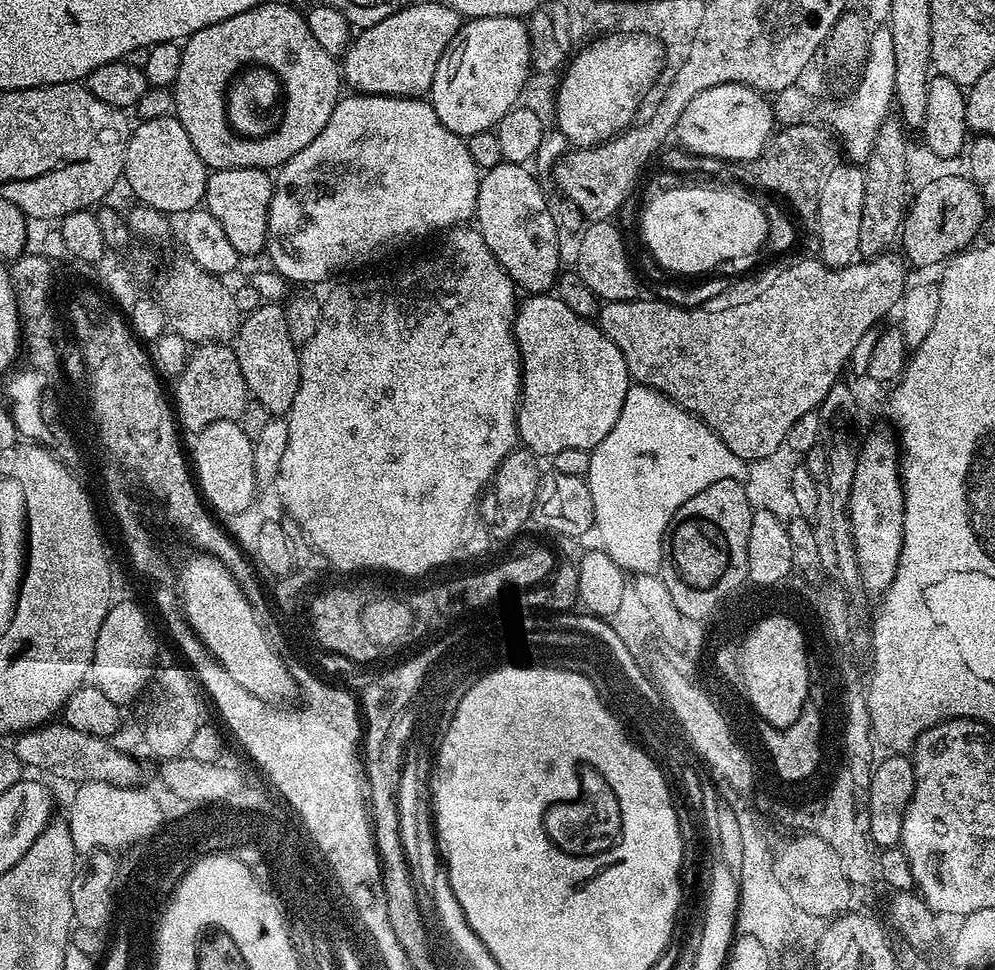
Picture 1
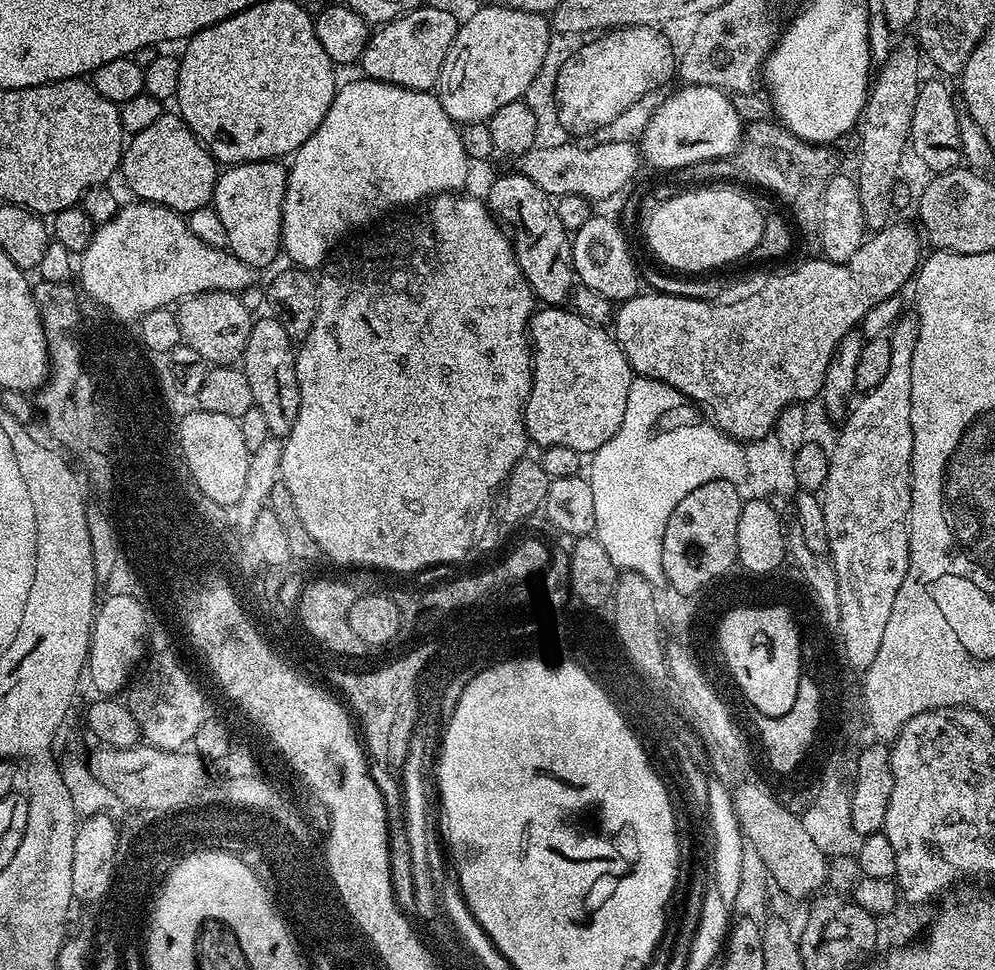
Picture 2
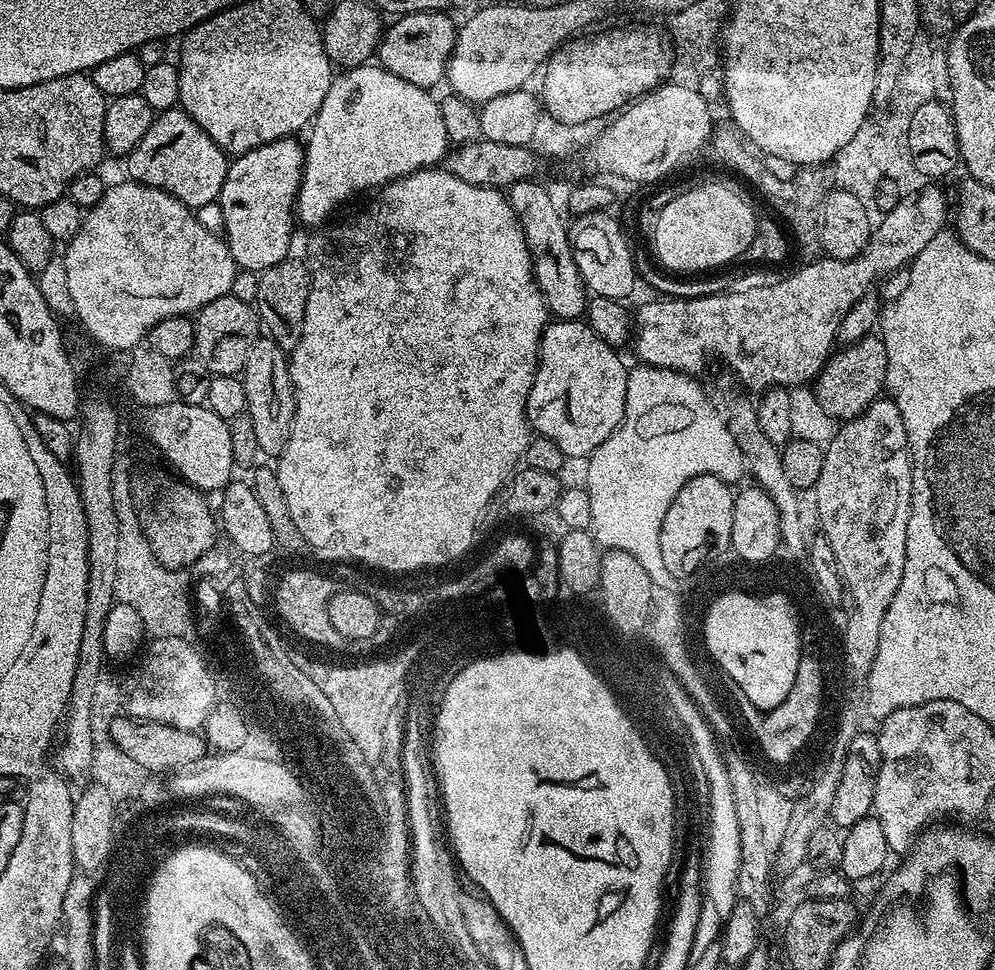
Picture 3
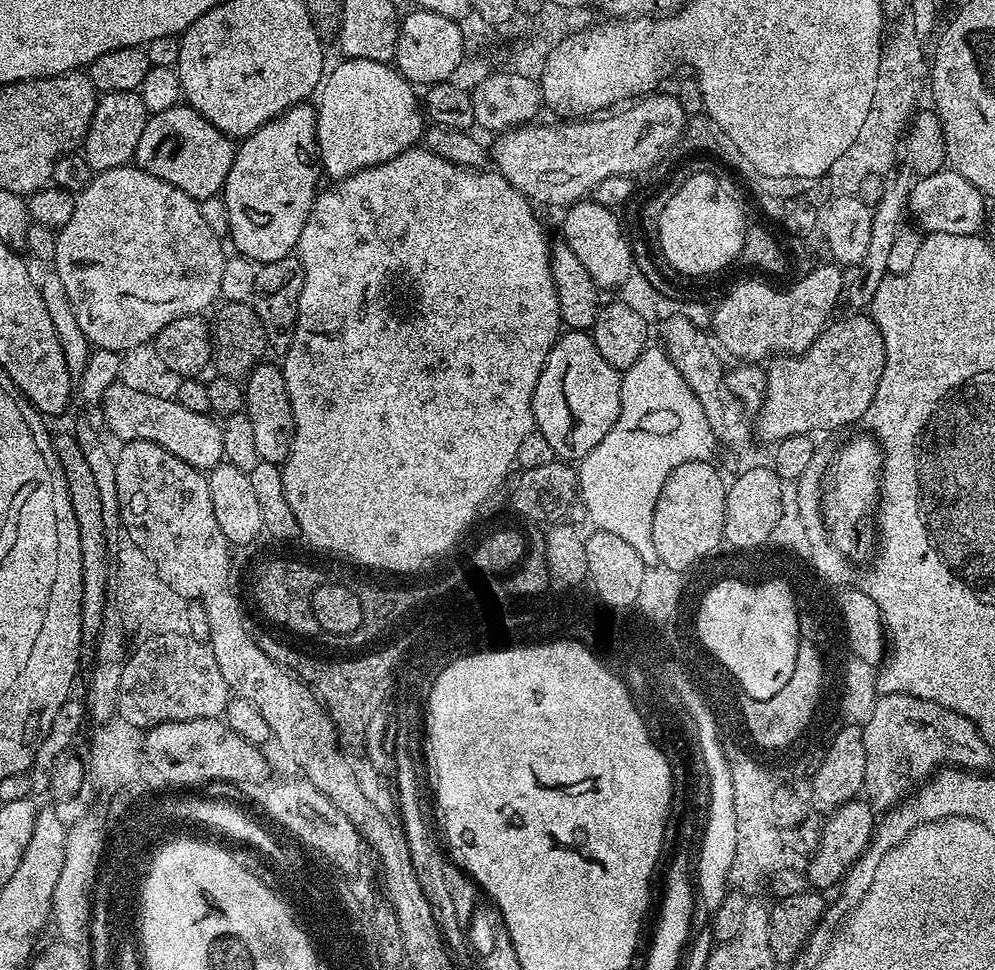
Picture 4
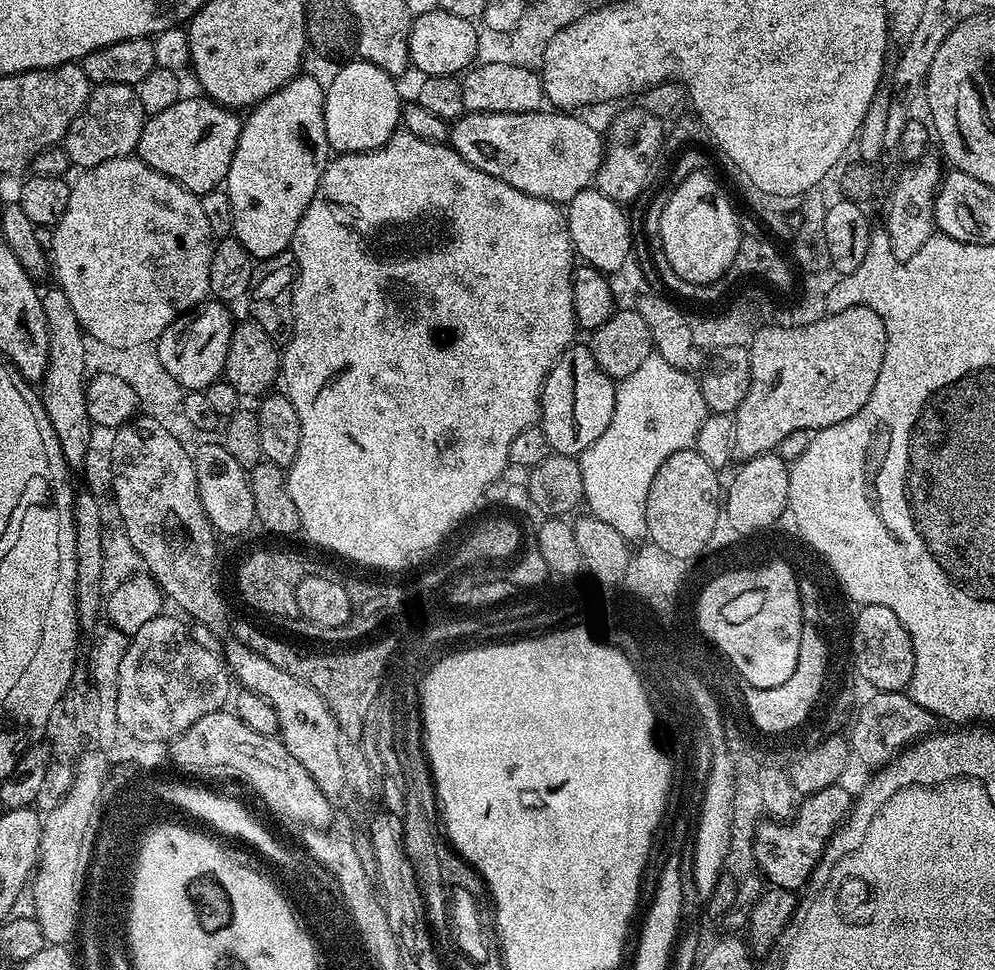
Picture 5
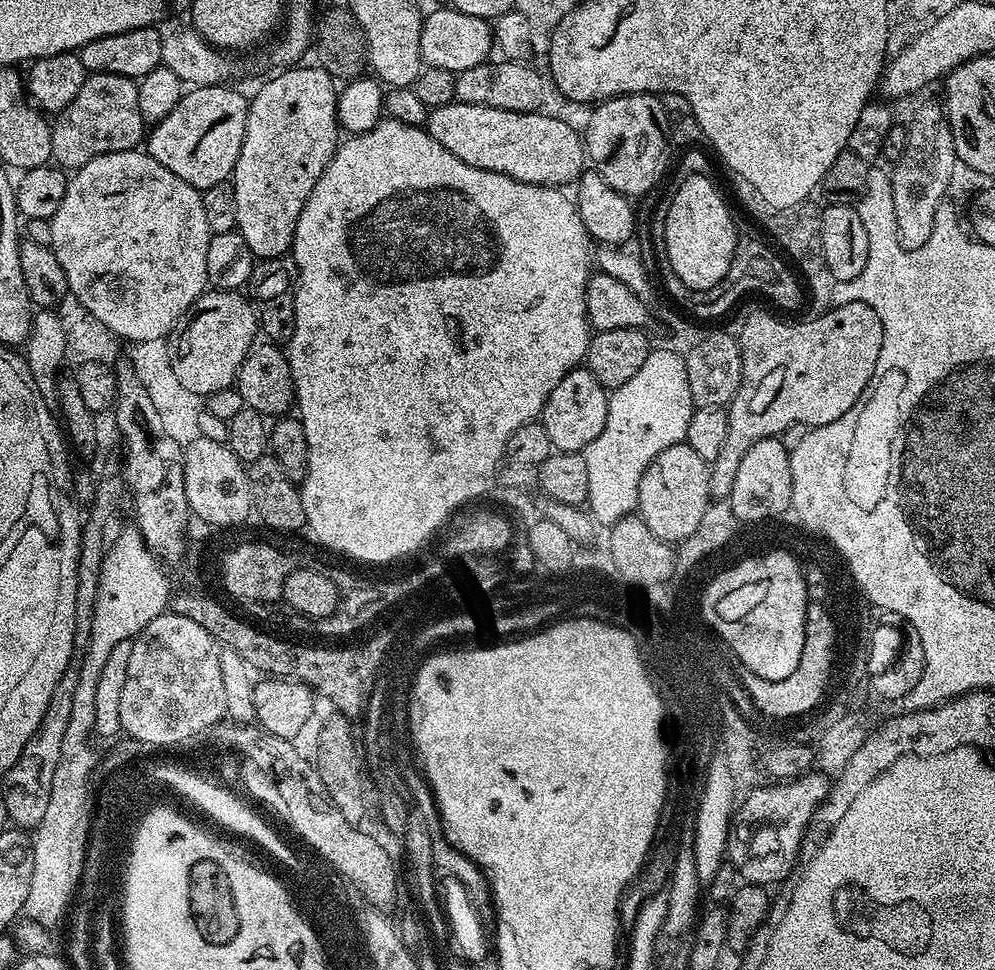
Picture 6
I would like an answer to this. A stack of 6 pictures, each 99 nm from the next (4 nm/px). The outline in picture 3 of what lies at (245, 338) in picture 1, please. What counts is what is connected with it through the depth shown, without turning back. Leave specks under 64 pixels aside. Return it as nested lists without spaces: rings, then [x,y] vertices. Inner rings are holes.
[[[258,338],[244,363],[242,379],[246,390],[246,411],[250,422],[254,422],[254,434],[258,438],[260,451],[265,457],[268,455],[272,456],[271,458],[276,458],[279,457],[282,450],[286,450],[286,442],[290,442],[290,434],[294,426],[296,395],[294,394],[294,386],[288,369],[289,359],[289,353],[282,351],[278,346],[278,342],[274,342],[271,338]]]

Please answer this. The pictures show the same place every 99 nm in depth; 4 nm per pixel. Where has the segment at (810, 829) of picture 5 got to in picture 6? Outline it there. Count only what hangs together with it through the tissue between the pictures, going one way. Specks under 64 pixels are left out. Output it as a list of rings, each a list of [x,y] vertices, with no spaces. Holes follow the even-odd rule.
[[[808,770],[783,782],[762,784],[751,789],[745,796],[748,797],[739,801],[732,818],[726,856],[743,883],[773,886],[788,875],[793,875],[804,831],[807,830],[816,807],[823,800],[829,799],[830,780],[820,772]]]

